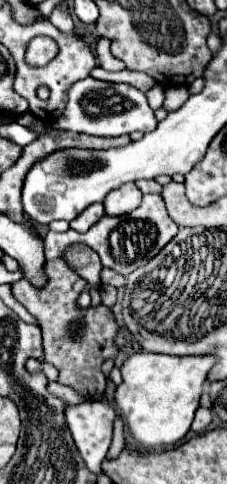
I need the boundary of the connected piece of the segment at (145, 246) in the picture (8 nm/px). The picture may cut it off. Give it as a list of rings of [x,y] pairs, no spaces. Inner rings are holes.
[[[149,193],[149,195],[143,195],[143,203],[129,215],[121,215],[121,217],[105,215],[87,233],[75,233],[73,229],[69,229],[65,233],[49,231],[45,237],[45,257],[55,259],[55,257],[59,257],[59,253],[63,253],[63,249],[67,249],[67,245],[83,243],[97,251],[103,267],[109,267],[127,277],[129,273],[133,273],[135,269],[145,265],[149,259],[153,259],[159,253],[159,249],[163,249],[175,237],[177,231],[179,231],[179,227],[167,215],[163,197],[159,193]],[[111,233],[113,233],[113,245],[111,245]]]

